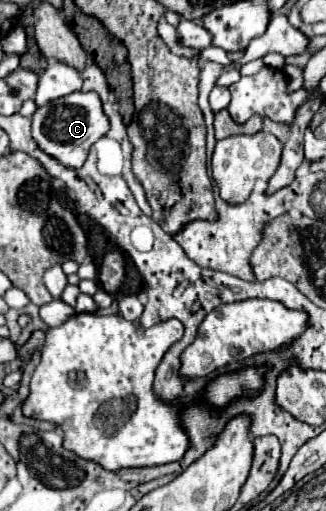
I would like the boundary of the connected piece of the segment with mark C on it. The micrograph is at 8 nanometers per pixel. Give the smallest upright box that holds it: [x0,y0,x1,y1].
[33,92,109,168]

